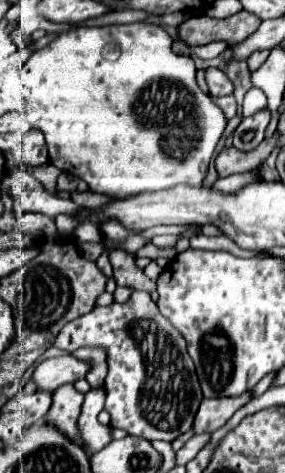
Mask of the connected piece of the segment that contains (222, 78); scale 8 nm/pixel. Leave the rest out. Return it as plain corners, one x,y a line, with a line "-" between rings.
207,67
205,69
205,81
207,81
209,89
211,89
211,95
229,95
229,93
233,93
231,81
217,67

